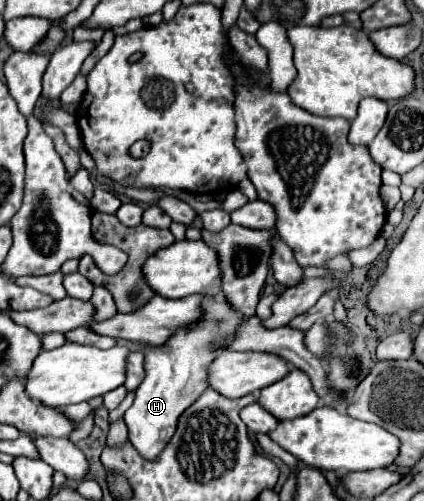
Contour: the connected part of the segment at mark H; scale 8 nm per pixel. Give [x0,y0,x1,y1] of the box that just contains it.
[125,295,243,461]

